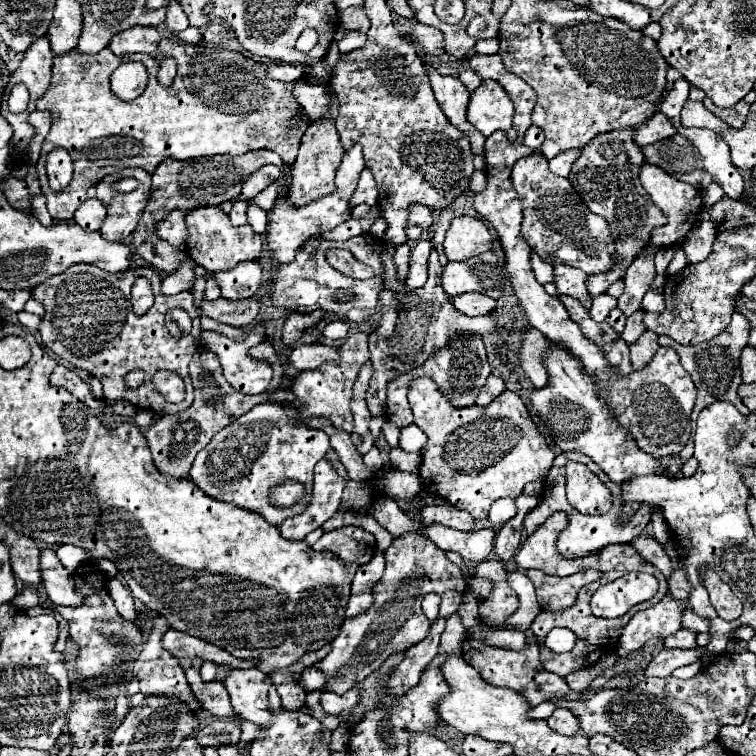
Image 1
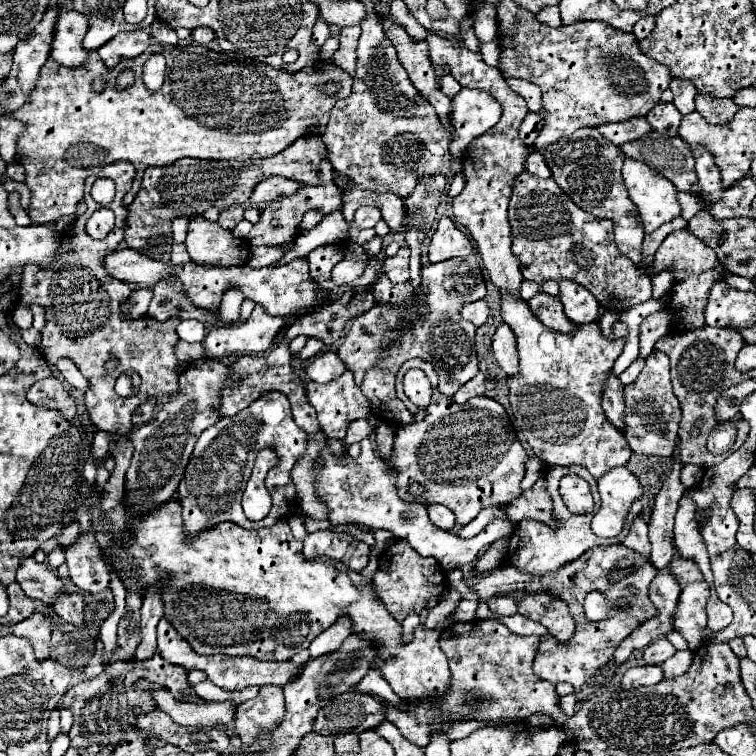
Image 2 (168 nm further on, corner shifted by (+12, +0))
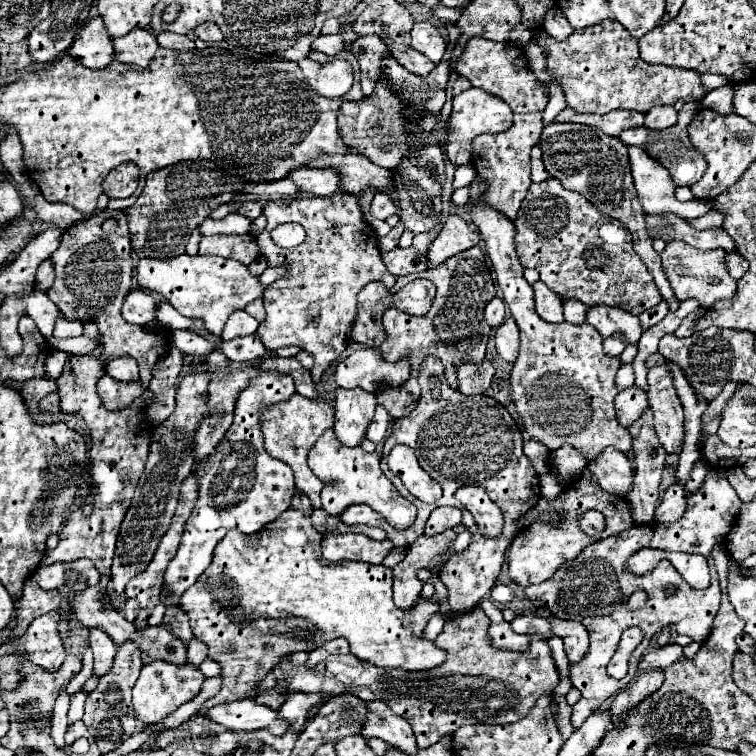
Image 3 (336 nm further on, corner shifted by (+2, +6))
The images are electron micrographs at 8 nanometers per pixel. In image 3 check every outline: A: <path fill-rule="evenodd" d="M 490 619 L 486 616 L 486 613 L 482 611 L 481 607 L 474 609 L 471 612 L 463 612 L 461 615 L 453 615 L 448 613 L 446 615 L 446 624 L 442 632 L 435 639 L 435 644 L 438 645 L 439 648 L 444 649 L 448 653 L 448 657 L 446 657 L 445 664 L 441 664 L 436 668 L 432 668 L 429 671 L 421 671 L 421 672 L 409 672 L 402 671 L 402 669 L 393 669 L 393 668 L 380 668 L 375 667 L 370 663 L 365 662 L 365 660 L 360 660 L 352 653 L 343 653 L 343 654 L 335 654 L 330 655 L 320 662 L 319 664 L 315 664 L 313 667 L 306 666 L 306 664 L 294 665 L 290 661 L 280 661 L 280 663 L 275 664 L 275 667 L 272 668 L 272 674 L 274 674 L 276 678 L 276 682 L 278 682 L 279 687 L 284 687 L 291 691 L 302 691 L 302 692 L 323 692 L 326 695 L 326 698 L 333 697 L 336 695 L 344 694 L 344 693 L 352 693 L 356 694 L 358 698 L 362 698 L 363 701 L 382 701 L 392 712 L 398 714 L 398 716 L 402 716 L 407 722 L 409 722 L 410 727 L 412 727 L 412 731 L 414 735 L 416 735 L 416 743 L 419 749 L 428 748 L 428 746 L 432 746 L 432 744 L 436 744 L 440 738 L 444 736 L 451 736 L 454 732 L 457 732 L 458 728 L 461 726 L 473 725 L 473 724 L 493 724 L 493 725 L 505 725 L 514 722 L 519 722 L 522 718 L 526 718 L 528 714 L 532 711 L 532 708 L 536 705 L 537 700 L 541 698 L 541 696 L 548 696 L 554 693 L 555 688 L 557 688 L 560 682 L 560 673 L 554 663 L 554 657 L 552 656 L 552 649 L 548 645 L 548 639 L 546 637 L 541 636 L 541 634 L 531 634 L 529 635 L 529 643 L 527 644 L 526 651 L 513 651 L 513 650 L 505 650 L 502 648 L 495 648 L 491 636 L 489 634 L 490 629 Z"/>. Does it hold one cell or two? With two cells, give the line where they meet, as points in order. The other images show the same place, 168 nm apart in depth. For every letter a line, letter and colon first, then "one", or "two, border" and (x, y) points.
A: one

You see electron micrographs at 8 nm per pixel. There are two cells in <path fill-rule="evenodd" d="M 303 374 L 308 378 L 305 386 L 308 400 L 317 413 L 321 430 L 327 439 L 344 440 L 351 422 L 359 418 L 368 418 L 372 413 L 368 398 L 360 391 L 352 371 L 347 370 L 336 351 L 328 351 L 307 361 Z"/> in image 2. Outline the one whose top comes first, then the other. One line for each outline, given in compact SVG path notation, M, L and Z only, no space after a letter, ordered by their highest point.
M328 351L307 361L303 374L308 380L327 384L327 382L340 378L340 375L344 374L346 369L347 367L345 367L340 355L336 351Z
M346 369L344 374L340 375L340 378L327 382L327 384L308 380L305 387L308 400L317 413L321 430L326 434L327 439L344 440L351 422L359 418L368 418L372 413L368 398L360 391L359 384L355 382L354 375L350 370Z

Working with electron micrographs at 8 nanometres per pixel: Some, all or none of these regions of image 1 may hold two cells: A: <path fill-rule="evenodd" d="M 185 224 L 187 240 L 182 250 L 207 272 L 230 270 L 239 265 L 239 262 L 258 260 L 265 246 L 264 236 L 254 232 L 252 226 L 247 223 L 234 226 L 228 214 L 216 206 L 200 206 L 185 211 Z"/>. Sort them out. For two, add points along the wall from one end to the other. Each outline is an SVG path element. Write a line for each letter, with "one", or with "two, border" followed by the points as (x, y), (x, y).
A: one

